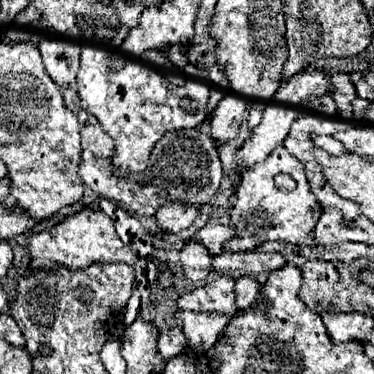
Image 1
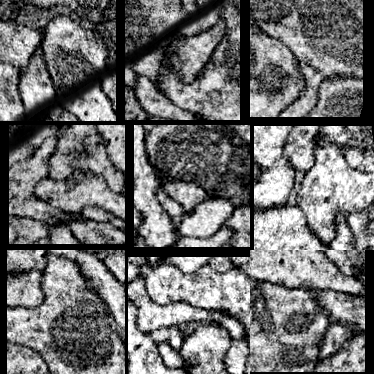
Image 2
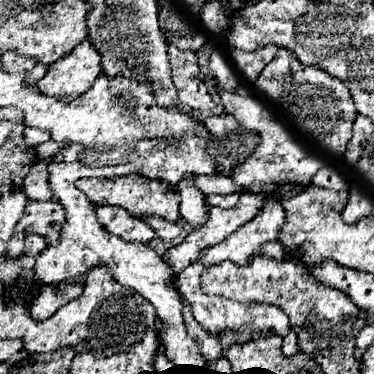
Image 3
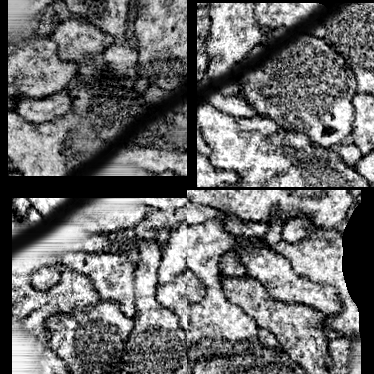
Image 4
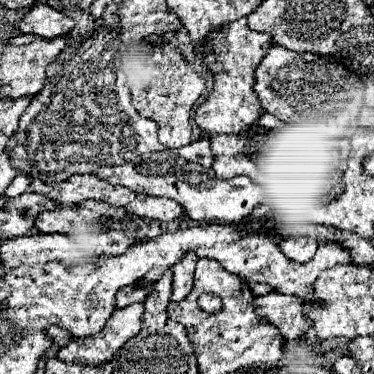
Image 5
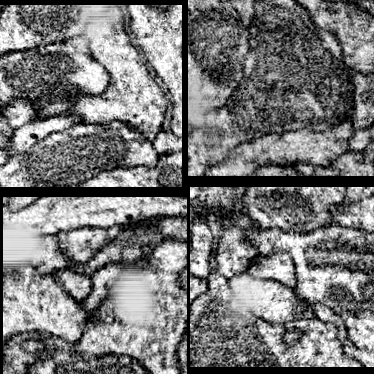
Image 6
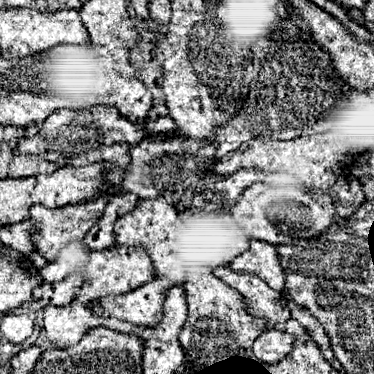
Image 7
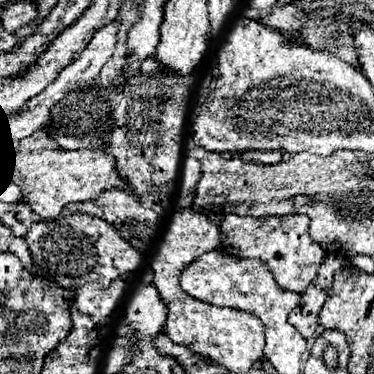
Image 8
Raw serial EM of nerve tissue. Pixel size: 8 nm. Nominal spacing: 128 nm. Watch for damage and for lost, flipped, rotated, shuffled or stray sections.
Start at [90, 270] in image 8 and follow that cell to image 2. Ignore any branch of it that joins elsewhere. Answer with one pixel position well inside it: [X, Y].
[91, 191]

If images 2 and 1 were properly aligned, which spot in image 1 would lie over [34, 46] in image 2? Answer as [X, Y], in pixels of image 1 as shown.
[358, 82]

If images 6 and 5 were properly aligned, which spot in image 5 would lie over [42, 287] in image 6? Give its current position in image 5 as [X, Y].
[332, 296]

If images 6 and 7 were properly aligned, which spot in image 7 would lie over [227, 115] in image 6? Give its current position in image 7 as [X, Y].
[226, 123]

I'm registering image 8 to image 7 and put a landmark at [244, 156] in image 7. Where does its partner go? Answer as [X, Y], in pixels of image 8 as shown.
[124, 185]

